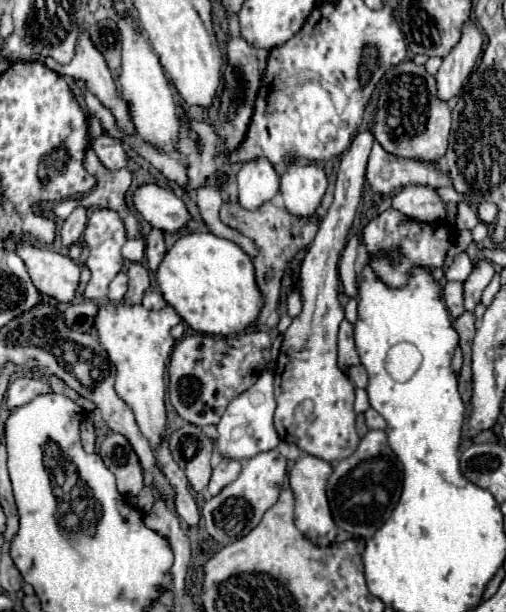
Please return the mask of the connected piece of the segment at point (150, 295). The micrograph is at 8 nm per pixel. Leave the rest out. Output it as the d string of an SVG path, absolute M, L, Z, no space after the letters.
M150 289L150 291L144 295L142 305L144 305L146 309L162 309L162 307L166 305L166 301L164 301L164 297L162 297L162 293L160 293L160 291Z

